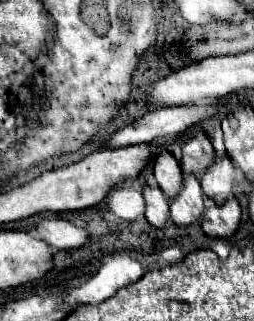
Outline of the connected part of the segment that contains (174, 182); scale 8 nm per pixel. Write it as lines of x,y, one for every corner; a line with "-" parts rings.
161,153
153,161
153,171
159,187
173,197
179,191
179,183
183,181
183,171
179,161
171,153

